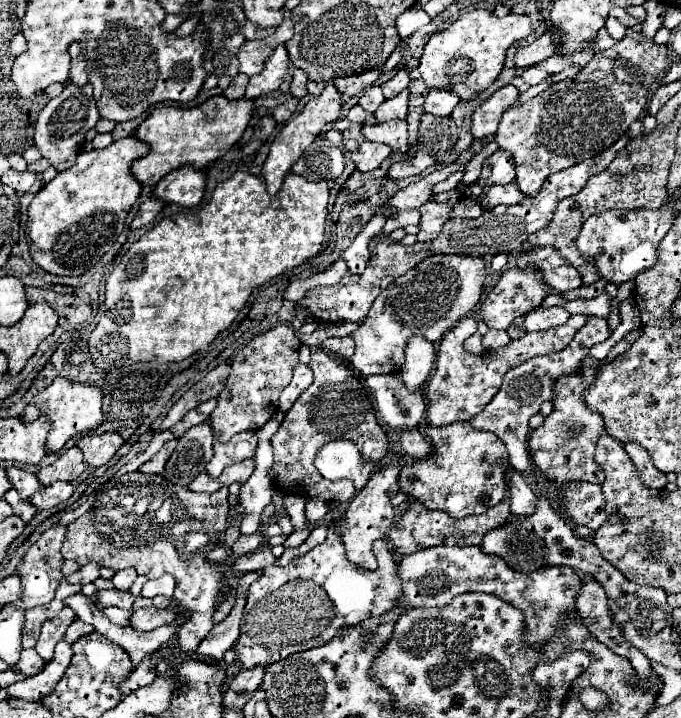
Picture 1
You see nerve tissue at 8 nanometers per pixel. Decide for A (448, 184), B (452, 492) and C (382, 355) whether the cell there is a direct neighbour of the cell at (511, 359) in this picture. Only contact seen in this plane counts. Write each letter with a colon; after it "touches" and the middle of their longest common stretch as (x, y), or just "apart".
A: apart
B: touches (446, 424)
C: touches (450, 328)

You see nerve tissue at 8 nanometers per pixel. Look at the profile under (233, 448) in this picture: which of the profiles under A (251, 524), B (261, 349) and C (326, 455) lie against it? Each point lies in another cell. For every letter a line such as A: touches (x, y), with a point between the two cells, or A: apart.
A: touches (257, 444)
B: touches (233, 435)
C: apart

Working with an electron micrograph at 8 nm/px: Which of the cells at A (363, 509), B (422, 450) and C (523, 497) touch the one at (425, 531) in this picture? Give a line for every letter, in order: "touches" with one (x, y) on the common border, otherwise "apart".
A: touches (392, 526)
B: apart
C: touches (510, 504)

